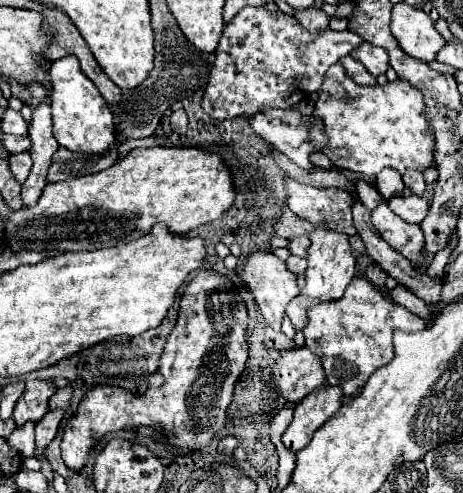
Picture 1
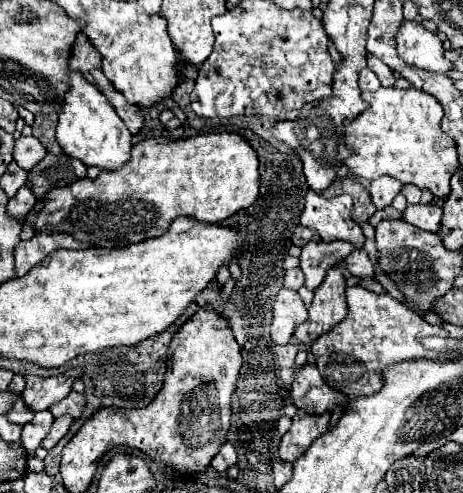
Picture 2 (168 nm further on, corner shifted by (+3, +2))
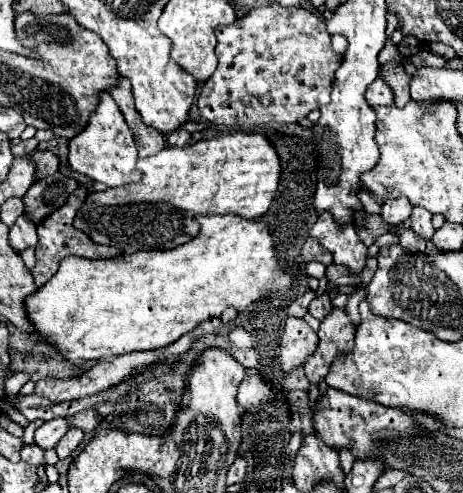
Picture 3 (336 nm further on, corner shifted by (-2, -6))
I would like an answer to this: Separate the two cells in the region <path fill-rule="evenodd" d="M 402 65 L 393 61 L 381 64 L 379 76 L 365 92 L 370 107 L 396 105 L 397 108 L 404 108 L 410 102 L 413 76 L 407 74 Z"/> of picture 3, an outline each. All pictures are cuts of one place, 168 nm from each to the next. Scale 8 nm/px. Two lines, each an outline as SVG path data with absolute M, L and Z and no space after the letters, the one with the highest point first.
M390 61L381 64L379 75L392 87L395 94L395 105L404 108L411 100L410 82L412 75L407 74L402 63Z
M380 75L366 89L365 97L369 106L373 108L376 106L389 107L395 105L395 94L392 91L392 87Z

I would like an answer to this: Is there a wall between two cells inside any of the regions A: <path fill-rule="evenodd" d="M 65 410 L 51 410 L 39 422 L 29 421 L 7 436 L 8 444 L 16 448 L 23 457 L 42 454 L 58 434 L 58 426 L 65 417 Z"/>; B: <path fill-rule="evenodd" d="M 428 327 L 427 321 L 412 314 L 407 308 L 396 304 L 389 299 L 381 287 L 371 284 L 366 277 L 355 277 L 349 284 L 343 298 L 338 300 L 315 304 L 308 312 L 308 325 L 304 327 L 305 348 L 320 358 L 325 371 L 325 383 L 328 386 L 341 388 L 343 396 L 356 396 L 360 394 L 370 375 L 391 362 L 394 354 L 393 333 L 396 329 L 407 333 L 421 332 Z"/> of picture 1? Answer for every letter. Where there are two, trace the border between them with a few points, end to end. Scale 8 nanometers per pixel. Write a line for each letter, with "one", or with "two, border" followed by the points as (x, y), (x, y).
A: two, border (37, 423), (34, 426), (36, 454)
B: one

